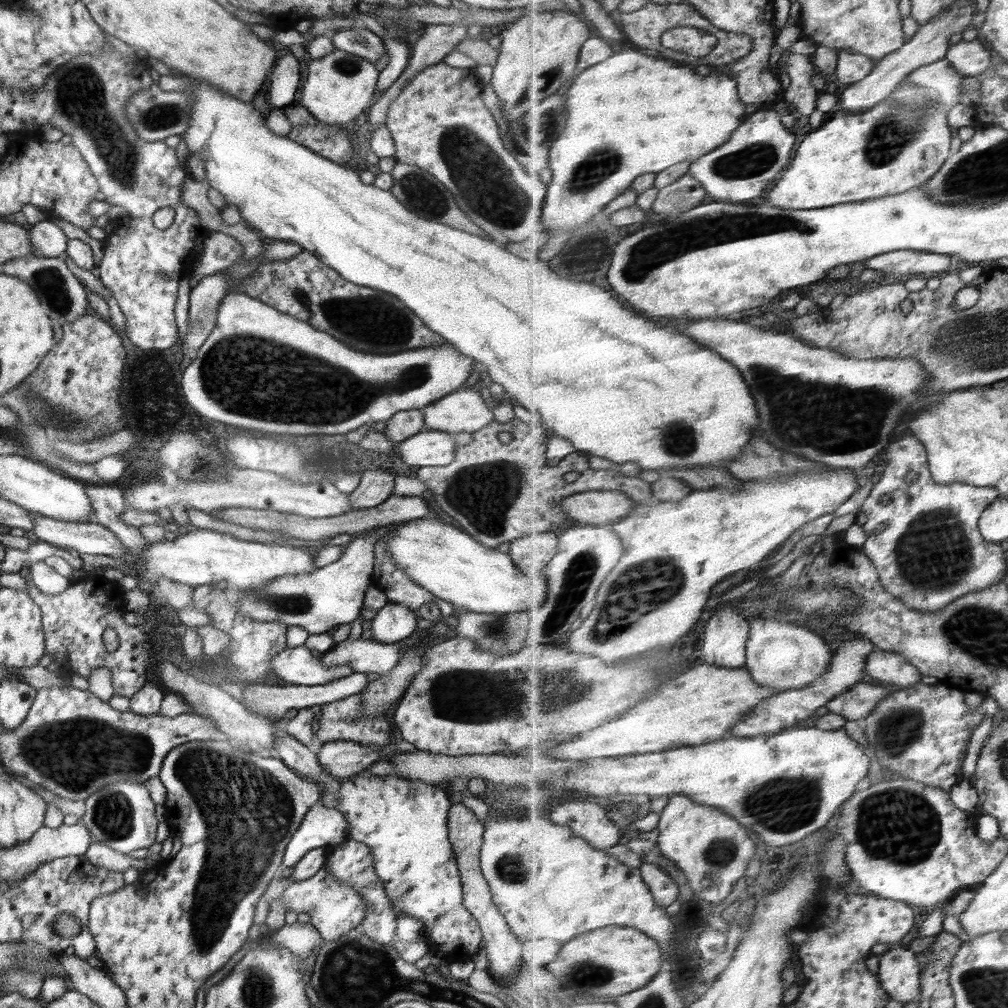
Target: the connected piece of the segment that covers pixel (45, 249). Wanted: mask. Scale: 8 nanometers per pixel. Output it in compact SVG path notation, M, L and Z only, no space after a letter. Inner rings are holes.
M47 218L29 230L29 239L35 250L34 256L61 257L66 252L68 238L54 222Z

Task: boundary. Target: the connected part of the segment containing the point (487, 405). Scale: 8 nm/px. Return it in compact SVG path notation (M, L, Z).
M483 388L482 392L464 389L452 392L446 397L432 402L429 406L420 409L420 412L423 414L424 424L426 424L428 431L441 431L453 435L457 433L472 434L478 430L482 430L490 422L494 422L492 405L493 403Z

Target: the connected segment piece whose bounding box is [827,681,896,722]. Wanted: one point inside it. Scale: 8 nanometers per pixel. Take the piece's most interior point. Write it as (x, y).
(861, 700)

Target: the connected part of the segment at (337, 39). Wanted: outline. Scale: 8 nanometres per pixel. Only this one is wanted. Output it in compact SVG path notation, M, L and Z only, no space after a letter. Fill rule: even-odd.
M356 27L341 29L332 36L331 41L336 49L359 56L374 64L386 52L382 38L371 30Z

